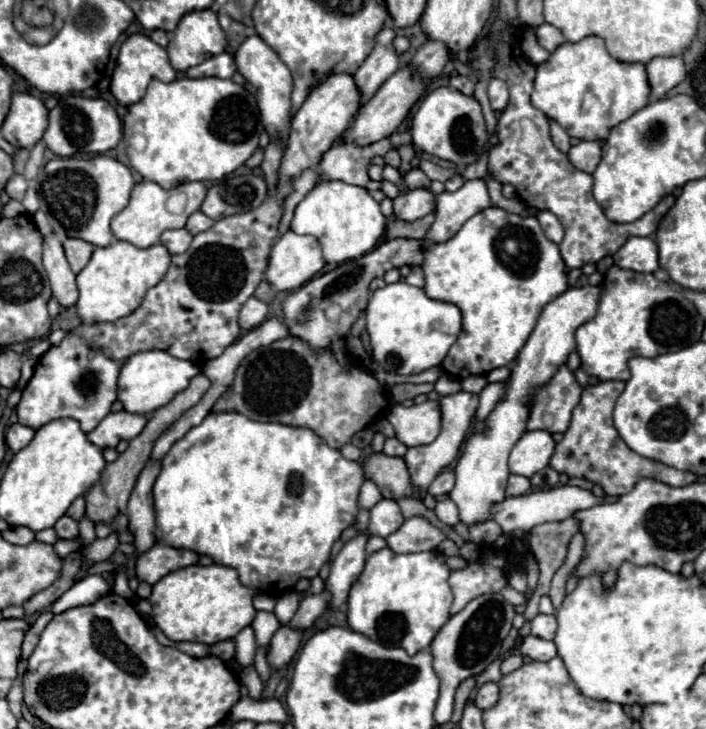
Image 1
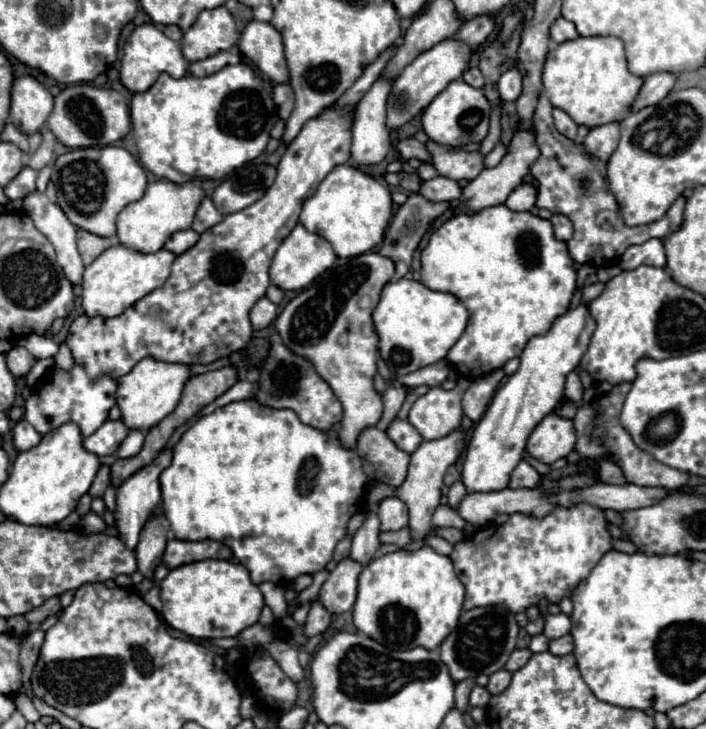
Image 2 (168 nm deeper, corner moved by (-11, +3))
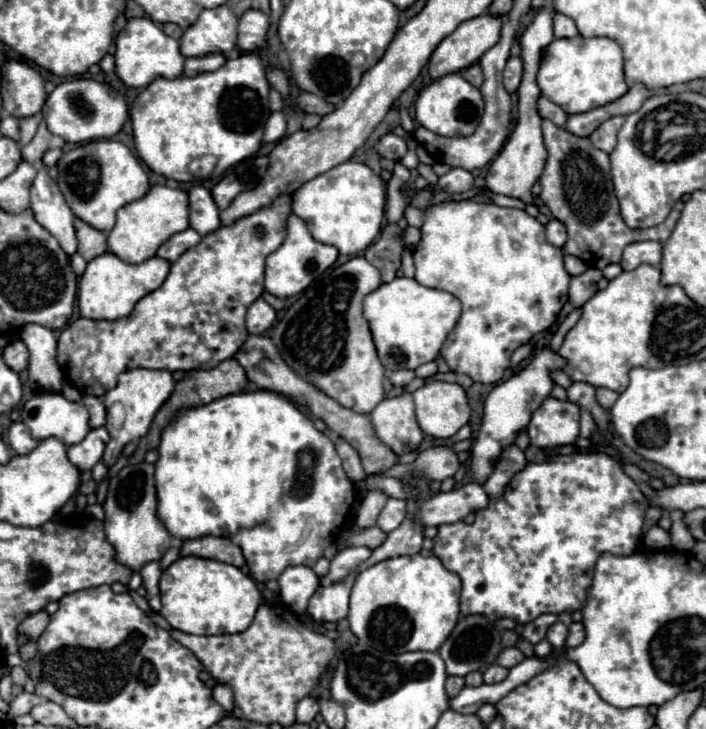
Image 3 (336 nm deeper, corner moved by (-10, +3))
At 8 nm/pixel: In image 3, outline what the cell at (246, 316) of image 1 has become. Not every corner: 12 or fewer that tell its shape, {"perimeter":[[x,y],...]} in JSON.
{"perimeter":[[260,297],[246,313],[246,327],[262,335],[276,321],[276,311]]}

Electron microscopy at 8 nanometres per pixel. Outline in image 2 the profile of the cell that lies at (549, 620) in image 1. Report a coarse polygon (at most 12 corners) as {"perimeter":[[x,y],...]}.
{"perimeter":[[565,613],[547,615],[547,639],[559,639],[571,631],[571,619]]}

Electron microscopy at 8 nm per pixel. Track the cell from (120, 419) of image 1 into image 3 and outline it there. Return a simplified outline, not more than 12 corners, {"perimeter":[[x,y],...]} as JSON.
{"perimeter":[[92,429],[84,441],[68,447],[68,459],[92,469],[104,453],[110,435]]}

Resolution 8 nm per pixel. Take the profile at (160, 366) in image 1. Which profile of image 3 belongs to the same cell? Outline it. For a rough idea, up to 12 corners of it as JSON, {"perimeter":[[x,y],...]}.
{"perimeter":[[130,369],[104,393],[112,467],[174,391],[170,371]]}

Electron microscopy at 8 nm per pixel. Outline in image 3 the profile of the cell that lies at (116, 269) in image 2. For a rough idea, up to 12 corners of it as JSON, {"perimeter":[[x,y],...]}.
{"perimeter":[[92,259],[78,281],[88,319],[120,319],[158,289],[170,263]]}

